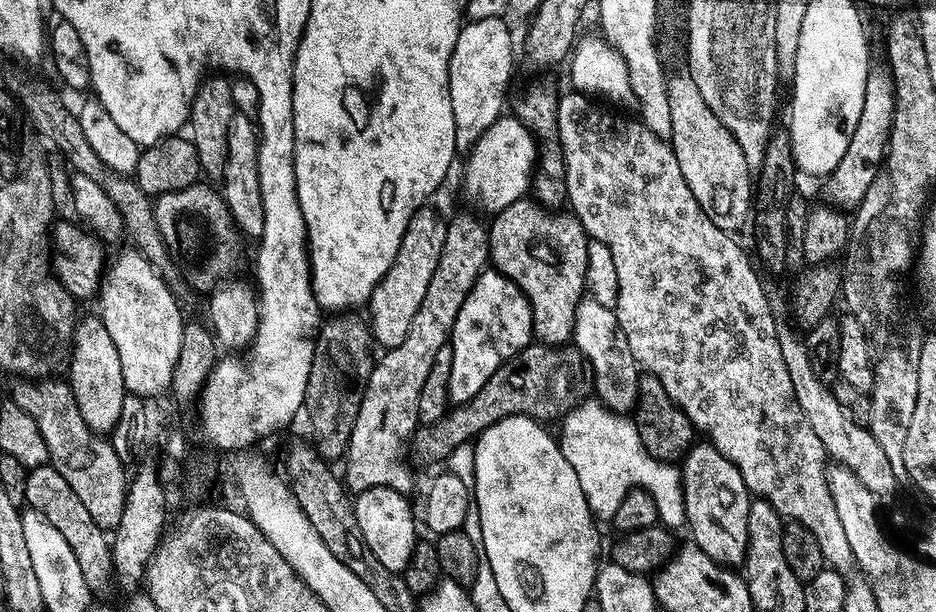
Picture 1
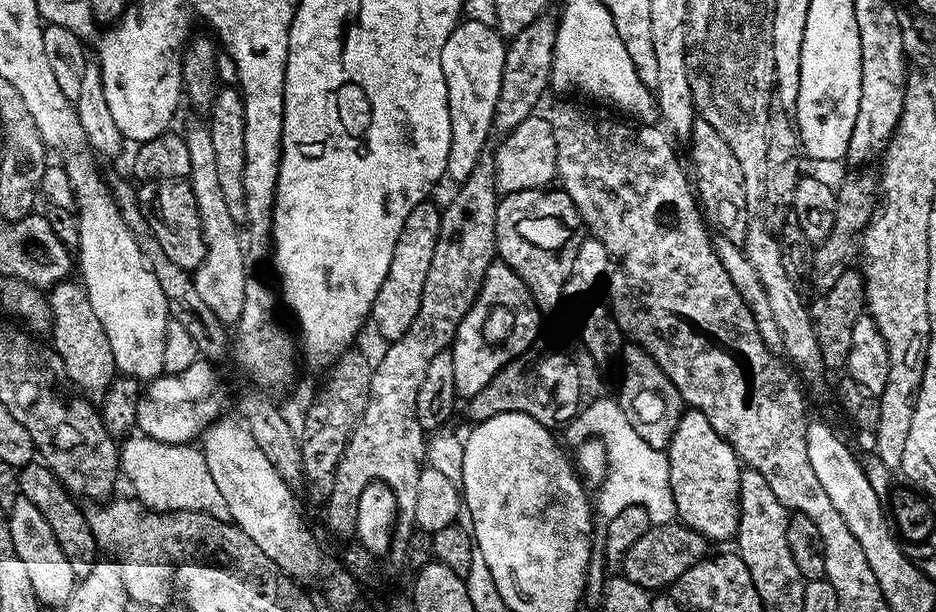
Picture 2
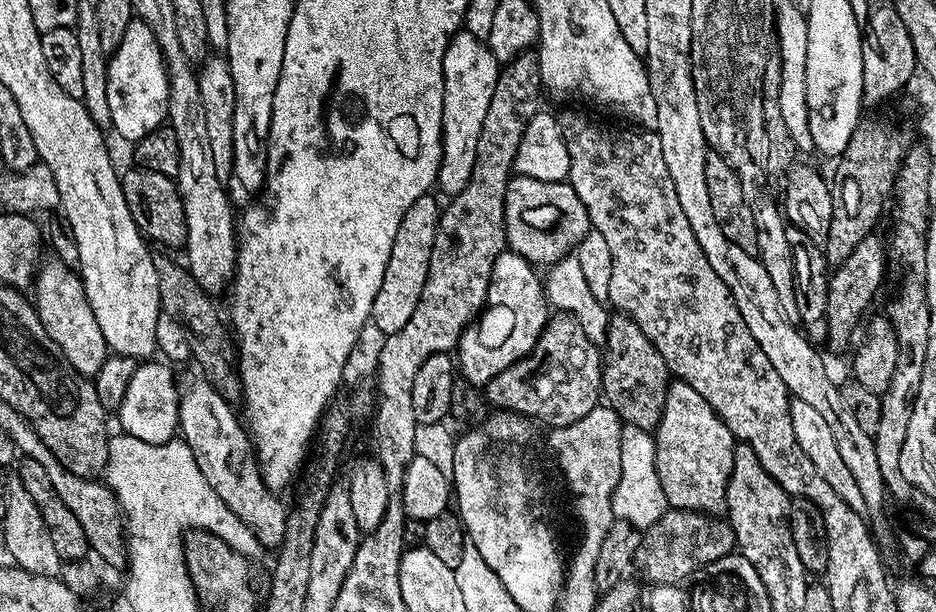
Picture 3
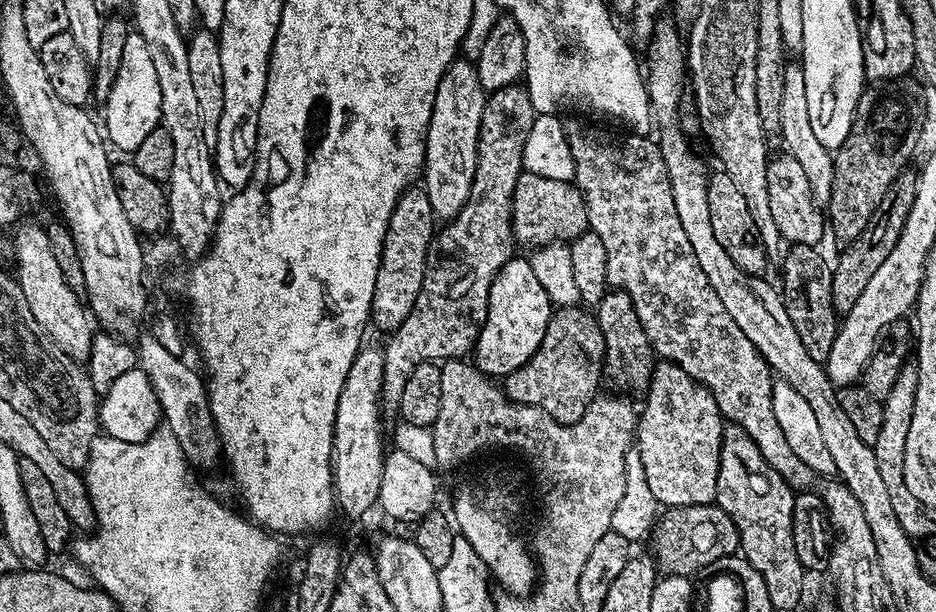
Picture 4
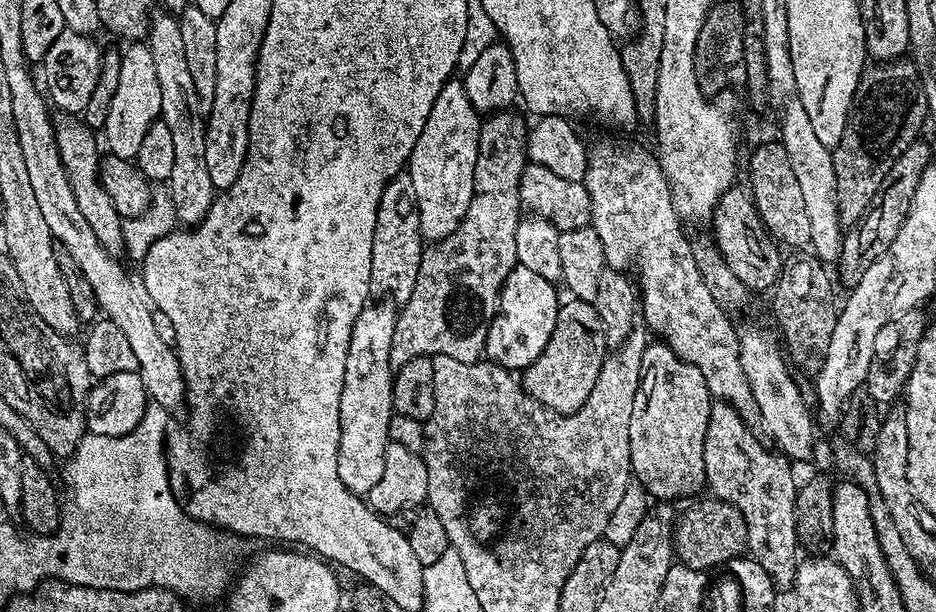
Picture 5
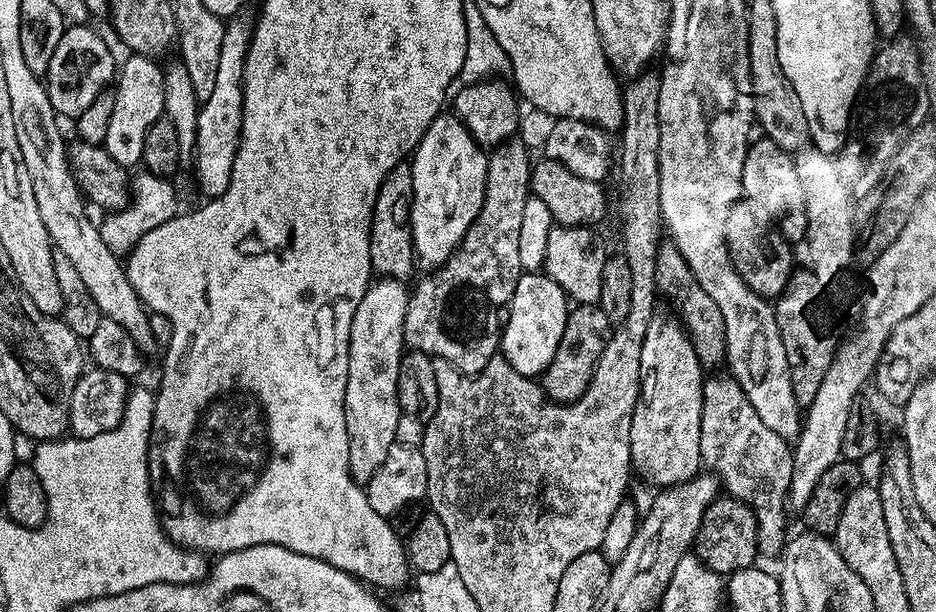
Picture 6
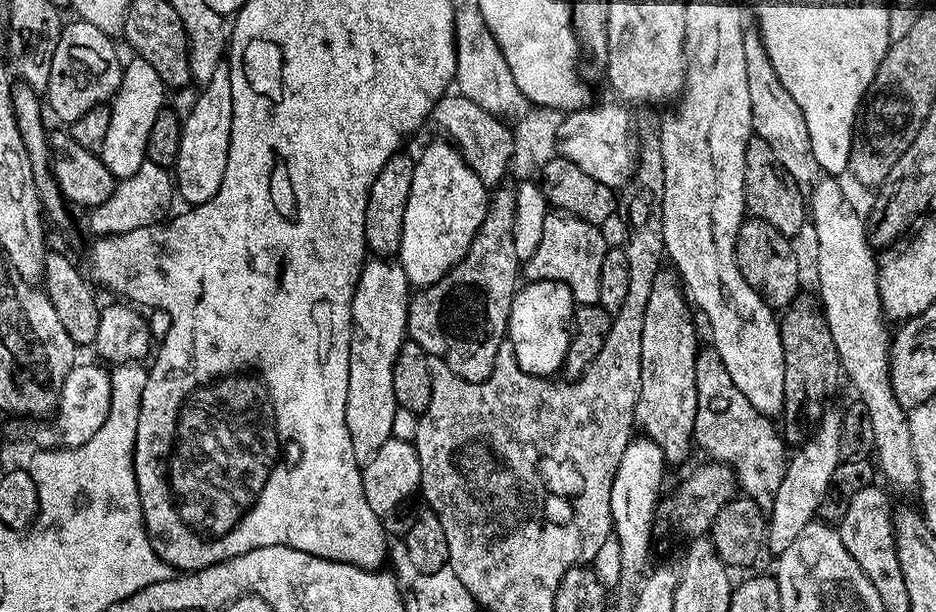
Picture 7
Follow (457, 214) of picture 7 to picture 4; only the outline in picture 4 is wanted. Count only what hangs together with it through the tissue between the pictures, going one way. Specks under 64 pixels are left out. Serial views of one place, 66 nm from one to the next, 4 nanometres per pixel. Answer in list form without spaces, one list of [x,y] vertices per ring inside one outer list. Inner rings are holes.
[[[468,58],[453,60],[442,74],[442,82],[438,82],[438,94],[434,94],[434,110],[424,143],[422,187],[430,198],[437,221],[452,220],[468,201],[470,186],[474,182],[476,147],[485,99],[475,63]]]

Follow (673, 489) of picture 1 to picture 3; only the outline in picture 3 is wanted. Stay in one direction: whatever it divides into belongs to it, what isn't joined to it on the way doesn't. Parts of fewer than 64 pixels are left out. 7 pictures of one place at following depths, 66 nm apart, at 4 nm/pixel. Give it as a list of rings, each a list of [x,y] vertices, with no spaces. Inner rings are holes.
[[[625,425],[621,429],[620,445],[622,464],[618,486],[611,496],[612,515],[615,519],[624,520],[643,532],[669,509],[668,499],[657,476],[655,439],[647,429]]]

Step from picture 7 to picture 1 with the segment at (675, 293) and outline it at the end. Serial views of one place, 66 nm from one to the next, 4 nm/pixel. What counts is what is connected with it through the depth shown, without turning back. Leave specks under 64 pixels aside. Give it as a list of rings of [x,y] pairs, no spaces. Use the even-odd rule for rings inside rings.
[[[693,443],[682,457],[686,528],[692,531],[695,547],[725,566],[743,565],[748,556],[748,519],[753,497],[736,464],[713,444]]]

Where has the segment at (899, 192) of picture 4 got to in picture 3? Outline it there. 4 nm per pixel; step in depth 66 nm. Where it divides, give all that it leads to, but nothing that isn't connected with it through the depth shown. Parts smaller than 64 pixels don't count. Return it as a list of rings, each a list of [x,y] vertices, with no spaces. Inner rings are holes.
[[[880,234],[862,238],[858,246],[841,264],[835,265],[834,271],[828,277],[826,290],[826,324],[829,334],[826,348],[832,352],[844,352],[848,348],[848,339],[856,330],[856,326],[865,319],[864,311],[872,304],[880,283],[884,280],[884,260],[886,264],[886,240]]]

